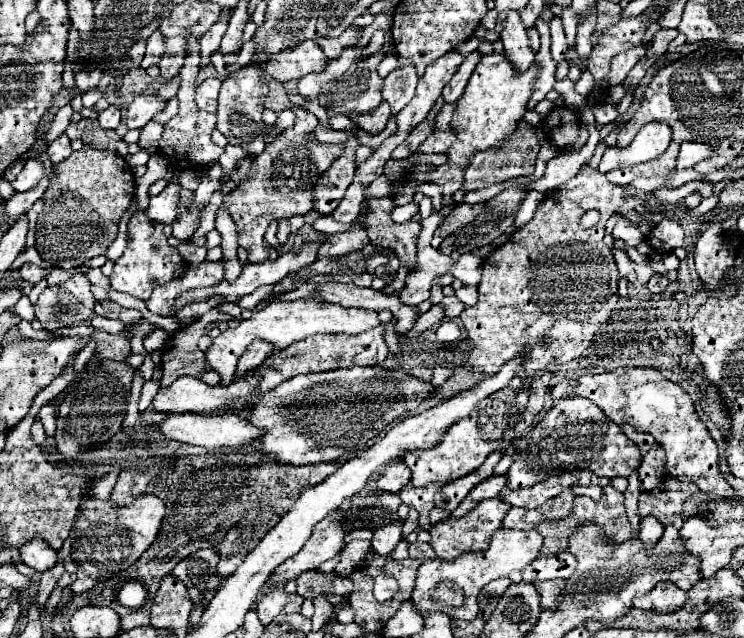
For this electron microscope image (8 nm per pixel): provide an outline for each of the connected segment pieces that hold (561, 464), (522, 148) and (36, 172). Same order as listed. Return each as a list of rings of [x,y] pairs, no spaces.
[[[567,398],[567,400],[557,400],[555,406],[543,416],[543,420],[529,434],[523,434],[517,440],[517,444],[513,446],[513,464],[507,472],[507,488],[519,490],[519,488],[533,486],[541,482],[541,472],[551,474],[551,472],[565,472],[565,470],[577,470],[577,468],[589,468],[597,476],[627,478],[639,468],[639,464],[641,464],[639,446],[633,440],[629,440],[615,422],[609,422],[609,418],[605,418],[605,414],[601,412],[597,404],[589,402],[587,398]]]
[[[519,122],[517,128],[513,130],[513,134],[497,148],[493,150],[485,150],[481,154],[475,154],[471,164],[465,170],[465,184],[463,190],[479,190],[483,186],[491,186],[497,182],[505,182],[509,178],[515,176],[531,176],[535,170],[535,158],[539,152],[539,138],[535,134],[535,128],[529,126],[527,122]]]
[[[33,158],[33,160],[27,160],[23,170],[19,172],[19,176],[11,182],[11,186],[17,190],[17,192],[23,192],[23,190],[29,190],[33,188],[41,178],[45,176],[45,164],[41,164],[41,160]]]

